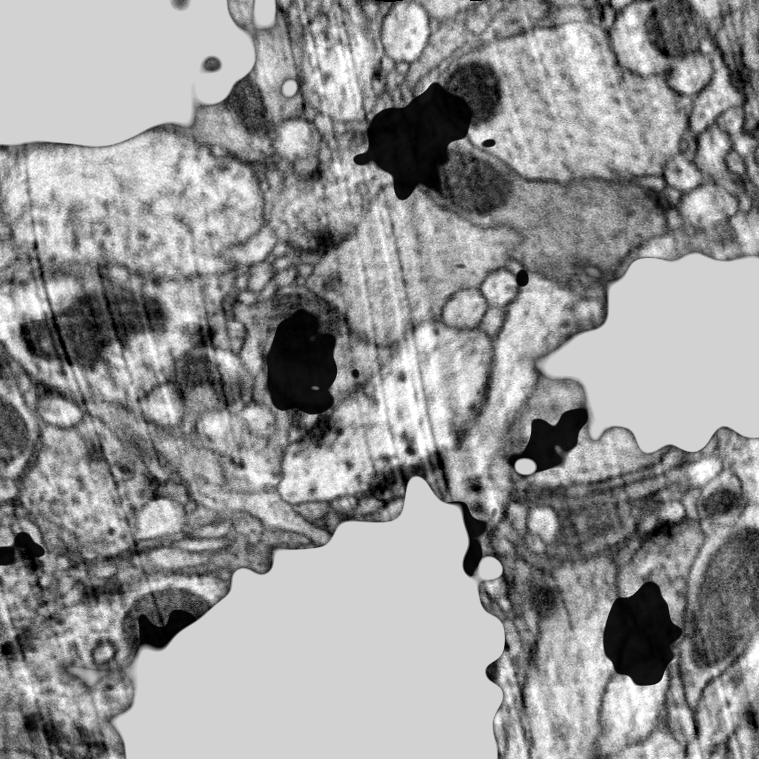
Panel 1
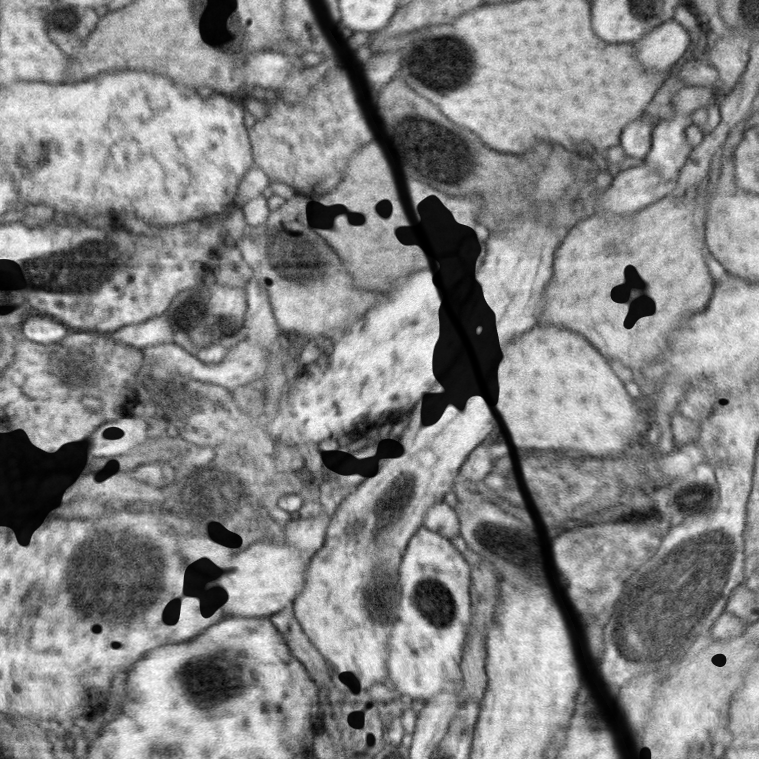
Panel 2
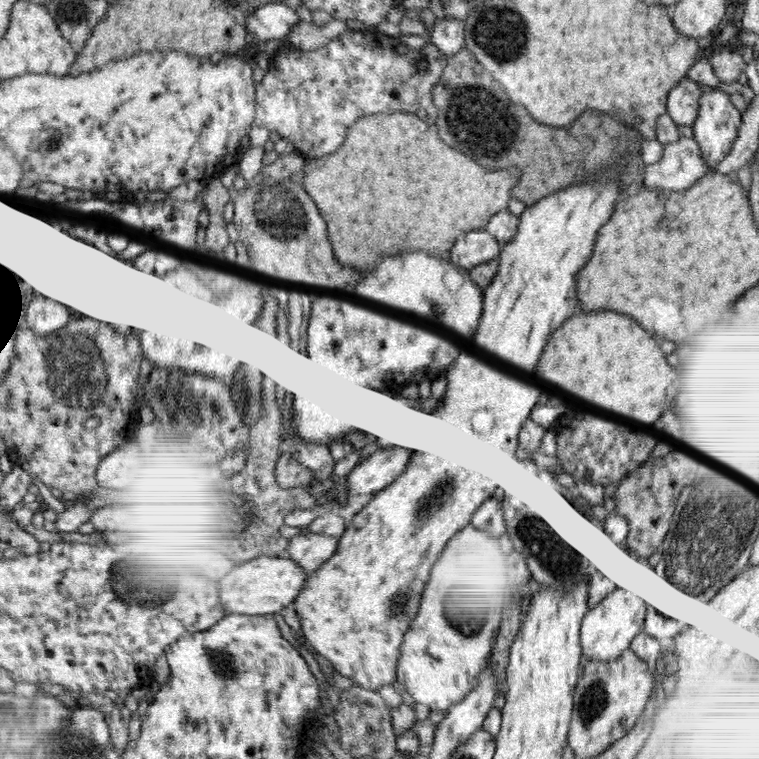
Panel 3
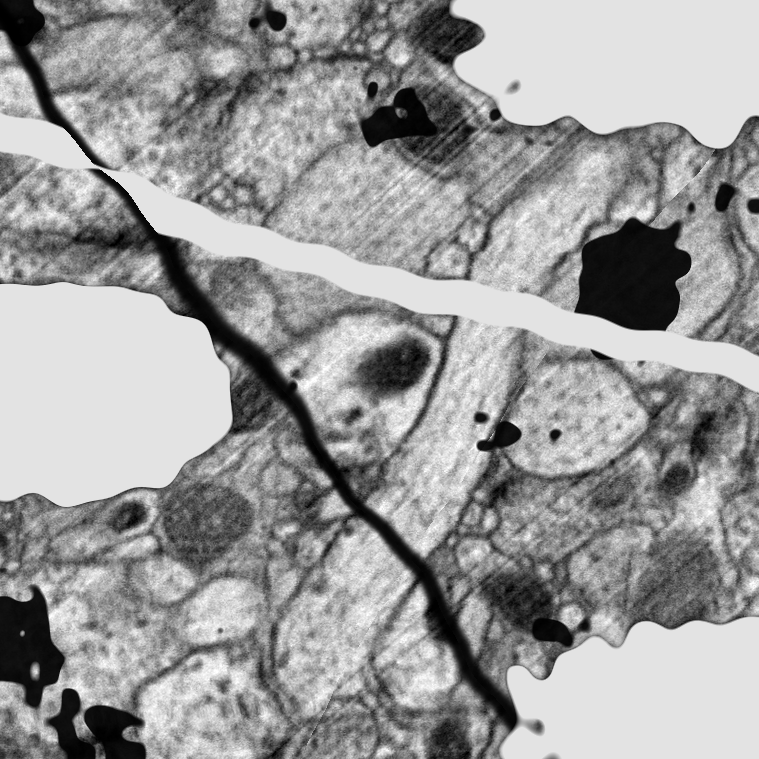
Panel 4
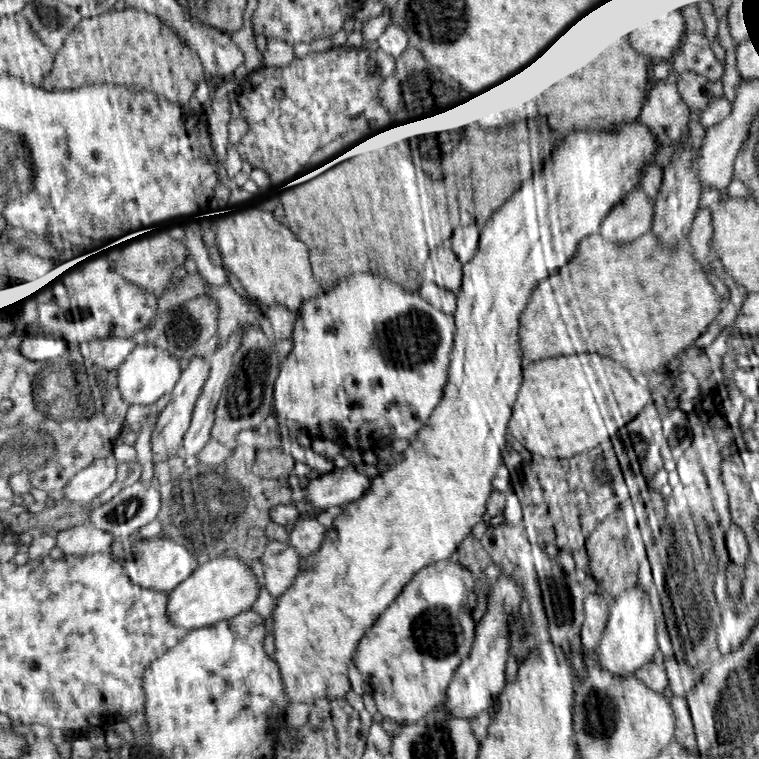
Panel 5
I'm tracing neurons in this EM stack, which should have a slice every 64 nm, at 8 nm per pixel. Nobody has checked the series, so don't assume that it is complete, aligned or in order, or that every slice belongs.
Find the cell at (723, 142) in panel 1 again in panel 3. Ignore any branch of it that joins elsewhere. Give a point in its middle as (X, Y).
(719, 124)

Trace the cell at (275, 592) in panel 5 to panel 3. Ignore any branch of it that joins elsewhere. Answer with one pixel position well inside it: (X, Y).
(313, 550)

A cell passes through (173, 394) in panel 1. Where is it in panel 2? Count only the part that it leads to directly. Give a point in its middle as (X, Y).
(157, 333)

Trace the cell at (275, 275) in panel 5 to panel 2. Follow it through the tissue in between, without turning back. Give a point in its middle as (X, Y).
(312, 294)

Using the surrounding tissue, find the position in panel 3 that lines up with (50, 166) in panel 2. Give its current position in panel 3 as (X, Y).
(61, 149)

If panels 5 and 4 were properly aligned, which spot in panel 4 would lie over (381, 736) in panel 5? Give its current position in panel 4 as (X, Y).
(394, 730)

